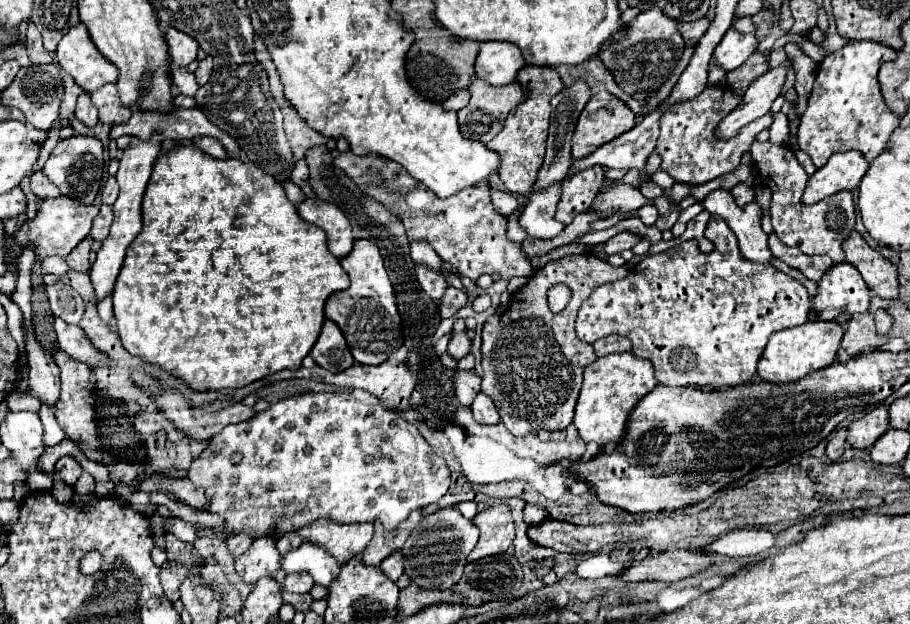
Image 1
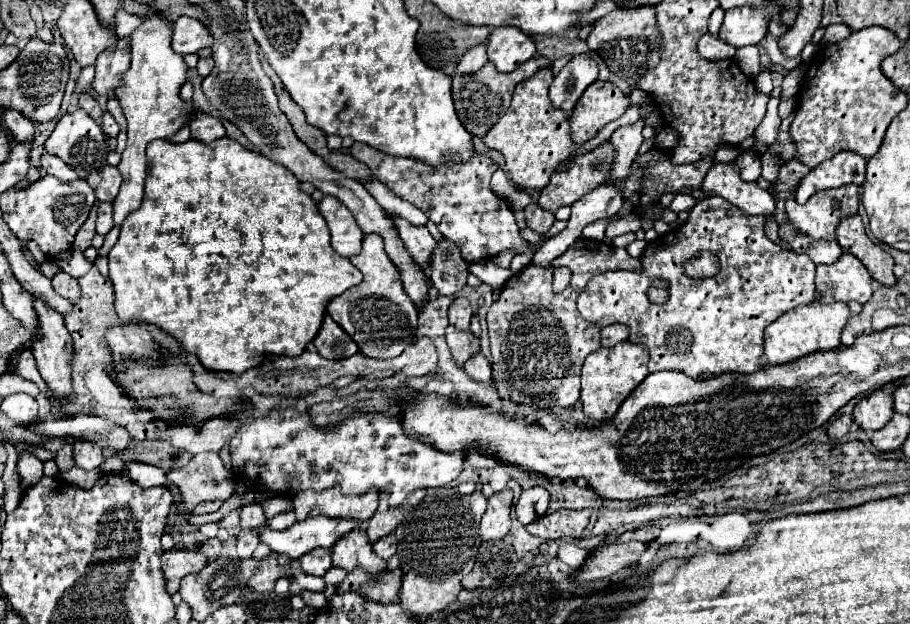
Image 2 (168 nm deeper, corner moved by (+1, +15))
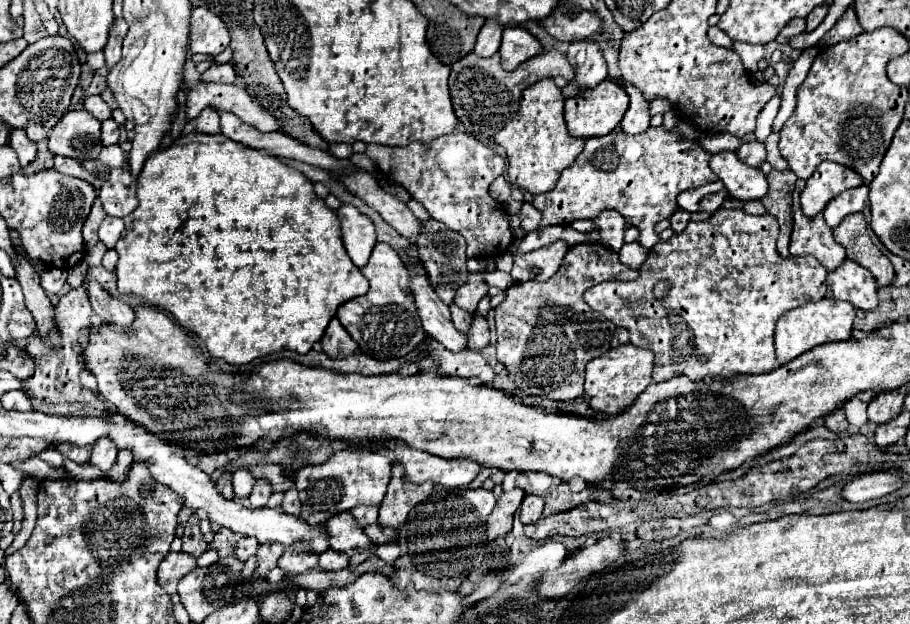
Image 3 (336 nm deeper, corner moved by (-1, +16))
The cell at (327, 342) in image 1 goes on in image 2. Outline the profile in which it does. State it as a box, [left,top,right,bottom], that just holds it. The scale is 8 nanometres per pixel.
[313,315,359,359]

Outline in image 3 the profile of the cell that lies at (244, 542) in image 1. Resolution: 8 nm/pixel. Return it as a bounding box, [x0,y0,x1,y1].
[249,480,271,508]

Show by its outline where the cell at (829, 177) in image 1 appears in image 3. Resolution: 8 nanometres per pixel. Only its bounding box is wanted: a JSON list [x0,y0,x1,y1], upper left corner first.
[801,162,863,218]

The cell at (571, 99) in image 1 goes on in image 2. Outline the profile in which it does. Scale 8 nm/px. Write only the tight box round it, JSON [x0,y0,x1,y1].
[549,55,597,115]

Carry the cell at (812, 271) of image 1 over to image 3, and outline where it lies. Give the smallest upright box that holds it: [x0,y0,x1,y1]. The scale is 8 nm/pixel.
[789,180,845,270]

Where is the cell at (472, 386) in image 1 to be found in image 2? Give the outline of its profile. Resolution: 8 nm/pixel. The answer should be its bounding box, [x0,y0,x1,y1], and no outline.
[445,325,479,365]

